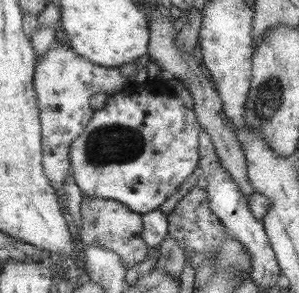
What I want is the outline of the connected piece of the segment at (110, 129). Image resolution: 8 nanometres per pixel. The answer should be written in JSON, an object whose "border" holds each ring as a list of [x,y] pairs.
{"border":[[[130,89],[110,97],[104,109],[95,112],[84,133],[71,146],[72,173],[76,183],[88,197],[115,200],[136,213],[160,210],[176,191],[188,181],[200,165],[200,134],[203,127],[195,108],[189,109],[184,101],[170,95],[140,95]]]}

